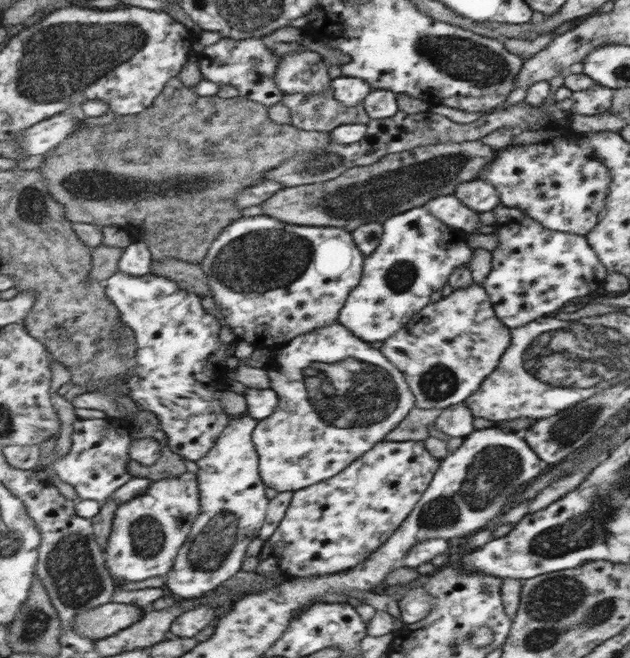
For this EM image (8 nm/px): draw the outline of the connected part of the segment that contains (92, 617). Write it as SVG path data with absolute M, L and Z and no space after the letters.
M110 603L80 614L75 630L98 640L108 638L118 631L132 627L144 613L152 611L152 604L141 607L128 603Z

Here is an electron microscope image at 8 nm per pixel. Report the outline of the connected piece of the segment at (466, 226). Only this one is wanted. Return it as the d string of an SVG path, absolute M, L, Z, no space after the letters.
M456 195L438 196L423 207L447 225L462 229L466 234L478 234L478 230L482 228L478 219L479 212L466 207Z

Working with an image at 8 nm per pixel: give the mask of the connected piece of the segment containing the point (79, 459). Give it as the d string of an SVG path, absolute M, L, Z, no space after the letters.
M121 418L103 420L78 420L74 424L73 445L65 456L56 456L54 452L42 458L43 468L52 467L60 479L76 489L84 500L97 500L104 504L114 492L118 492L132 479L126 466L130 459L151 466L161 457L161 444L154 438L134 439L124 428Z

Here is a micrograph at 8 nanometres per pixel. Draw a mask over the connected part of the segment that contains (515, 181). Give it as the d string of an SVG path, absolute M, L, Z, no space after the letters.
M554 140L498 149L496 157L482 169L480 178L494 185L502 206L521 209L553 232L585 236L605 212L612 173L588 144Z

